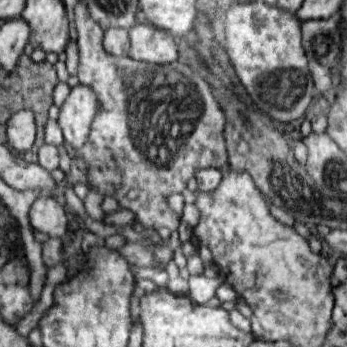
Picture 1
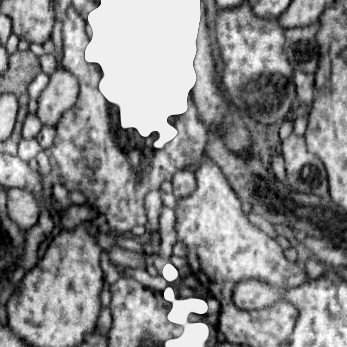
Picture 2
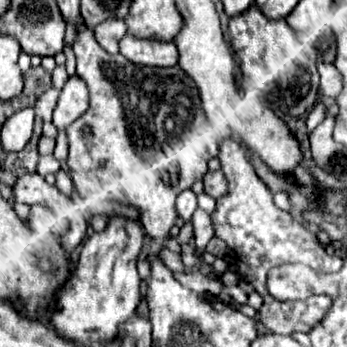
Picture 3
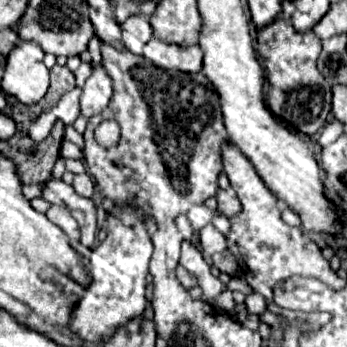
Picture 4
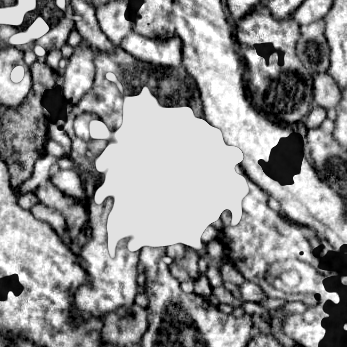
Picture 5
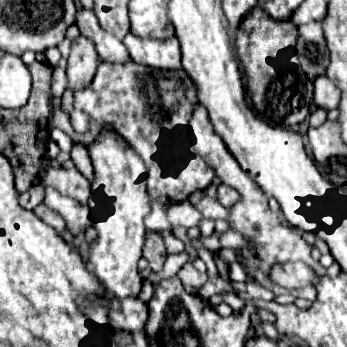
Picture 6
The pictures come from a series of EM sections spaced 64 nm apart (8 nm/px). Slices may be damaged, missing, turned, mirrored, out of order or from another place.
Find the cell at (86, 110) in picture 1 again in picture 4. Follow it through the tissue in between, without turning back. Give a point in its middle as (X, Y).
(97, 96)

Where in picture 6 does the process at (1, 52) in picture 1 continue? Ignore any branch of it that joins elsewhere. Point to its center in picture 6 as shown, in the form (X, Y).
(7, 81)

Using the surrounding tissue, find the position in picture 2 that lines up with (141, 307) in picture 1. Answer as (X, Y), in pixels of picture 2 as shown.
(109, 302)

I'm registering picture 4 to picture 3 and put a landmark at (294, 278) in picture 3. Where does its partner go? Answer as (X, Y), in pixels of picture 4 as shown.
(300, 295)

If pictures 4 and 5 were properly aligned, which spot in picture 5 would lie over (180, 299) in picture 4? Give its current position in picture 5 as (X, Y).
(169, 291)

